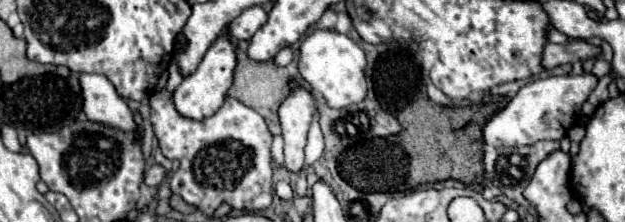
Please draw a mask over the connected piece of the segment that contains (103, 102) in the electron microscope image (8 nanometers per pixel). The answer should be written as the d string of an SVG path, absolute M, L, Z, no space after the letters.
M81 73L83 111L87 119L97 123L109 123L109 127L121 127L121 131L133 131L133 113L129 105L117 95L113 83L105 75Z

